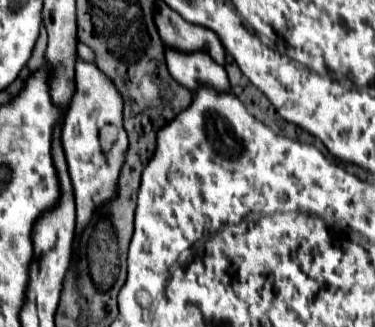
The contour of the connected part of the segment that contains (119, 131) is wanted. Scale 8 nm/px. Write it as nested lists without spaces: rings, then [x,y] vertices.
[[[82,59],[76,61],[76,97],[64,119],[62,147],[68,161],[68,173],[76,199],[76,231],[92,219],[92,213],[116,195],[116,183],[124,165],[128,137],[122,127],[122,97],[116,87],[96,69],[96,65]]]

